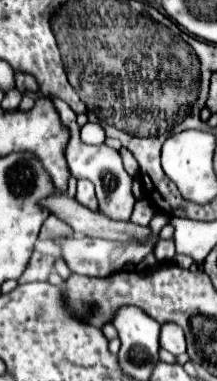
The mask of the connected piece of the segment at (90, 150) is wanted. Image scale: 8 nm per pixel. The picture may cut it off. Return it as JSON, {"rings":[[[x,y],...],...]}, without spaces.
{"rings":[[[52,99],[52,101],[54,101],[54,105],[56,105],[58,113],[60,113],[62,125],[70,133],[70,139],[68,139],[68,145],[66,145],[66,161],[68,161],[70,173],[76,179],[90,179],[96,185],[98,205],[100,205],[100,211],[104,215],[108,215],[110,219],[118,219],[118,221],[128,221],[132,217],[132,209],[136,205],[136,199],[132,195],[132,181],[134,179],[126,173],[120,153],[116,149],[106,147],[104,143],[98,145],[98,147],[82,143],[80,141],[80,127],[76,123],[76,113],[64,101],[60,101],[60,99]]]}

